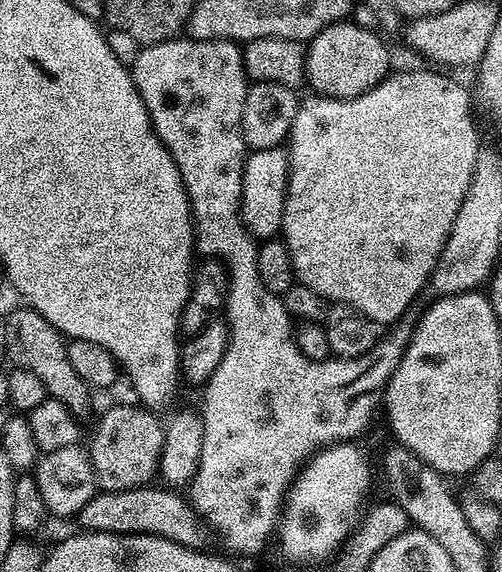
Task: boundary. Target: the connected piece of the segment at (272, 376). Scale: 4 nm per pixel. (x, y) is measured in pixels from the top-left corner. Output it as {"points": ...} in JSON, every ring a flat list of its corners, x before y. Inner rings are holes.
{"points":[[179,36,164,40,160,44,142,47,140,56,136,56,132,67,134,83,140,92,140,100,144,100,144,108,148,108,148,116,152,120,154,130,160,136,164,148,168,148,176,168,184,180,184,188,188,192,188,200,190,201,190,211,194,217,194,244,197,253,203,259,217,258,219,262,223,262,230,277,228,300,224,307,224,321,226,327,230,329,228,332,228,348,224,352,224,360,220,360,220,364,216,364,216,372,212,372,212,376,206,381,205,387,201,391,203,394,200,413,204,424,204,448,200,452,200,464,196,468,196,476,190,481,188,487,188,501,196,513,206,521,206,525,210,527,211,531,217,537,218,534,222,537,222,542,231,550,231,552,229,551,231,555,258,554,265,548,266,541,269,538,271,541,275,537,286,494,293,486,294,479,297,478,298,471,303,464,309,462,319,450,325,450,326,447,335,444,349,443,354,440,357,434,365,432,366,425,373,420,377,410,379,413,380,407,383,405,386,386,404,356,406,345,410,343,410,337,414,334,416,325,413,317,411,319,410,316,403,317,391,329,395,330,387,338,385,335,368,352,364,352,355,358,331,356,325,362,317,362,316,360,308,360,308,356,304,356,304,352,300,352,300,348,296,348,295,323,292,321,290,313,284,308,281,297,268,292,268,288,264,288,264,280,260,280,260,271,256,269,259,243,242,222,242,181,244,180,244,164,248,153,248,147,242,135,242,113,244,112,244,100,248,89,246,62,242,58,242,51,243,47,239,43,229,42,223,38,196,40,189,36]]}

